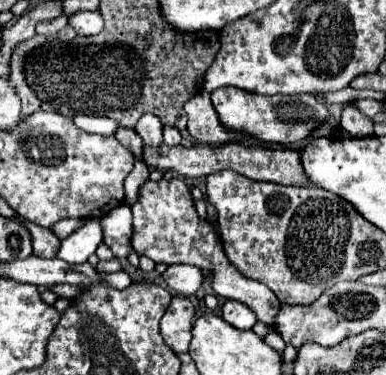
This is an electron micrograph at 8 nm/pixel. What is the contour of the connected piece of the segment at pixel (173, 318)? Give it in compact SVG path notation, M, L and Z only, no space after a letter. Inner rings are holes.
M175 295L161 317L161 335L175 353L185 353L191 341L191 319L195 309L187 297Z

